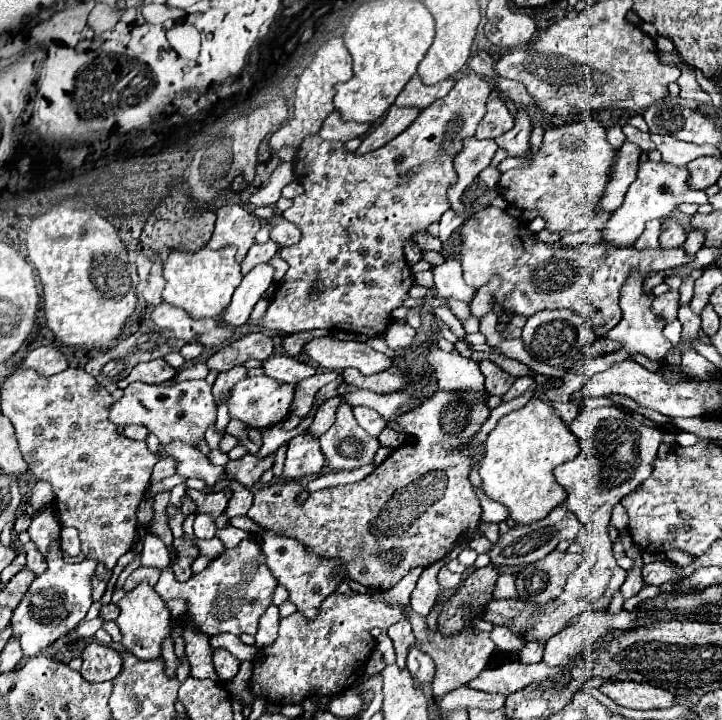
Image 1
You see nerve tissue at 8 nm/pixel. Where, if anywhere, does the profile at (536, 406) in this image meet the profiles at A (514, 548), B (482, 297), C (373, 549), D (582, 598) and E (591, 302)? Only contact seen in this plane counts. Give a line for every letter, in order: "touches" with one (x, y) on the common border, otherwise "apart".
A: touches (540, 519)
B: apart
C: touches (484, 453)
D: touches (564, 462)
E: apart

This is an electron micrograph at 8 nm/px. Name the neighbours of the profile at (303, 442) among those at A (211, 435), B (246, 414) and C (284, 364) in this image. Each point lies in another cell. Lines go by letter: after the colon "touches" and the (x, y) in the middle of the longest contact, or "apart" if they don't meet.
A: apart
B: apart
C: apart

